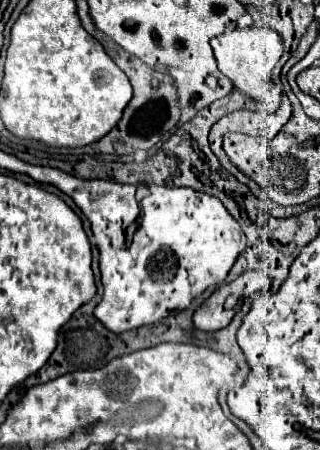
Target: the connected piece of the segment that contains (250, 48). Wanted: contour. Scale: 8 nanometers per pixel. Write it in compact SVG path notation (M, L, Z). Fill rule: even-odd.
M235 28L231 32L223 32L211 40L217 68L235 84L235 88L243 90L247 96L255 100L263 100L265 92L271 88L271 72L283 56L283 40L273 28Z

